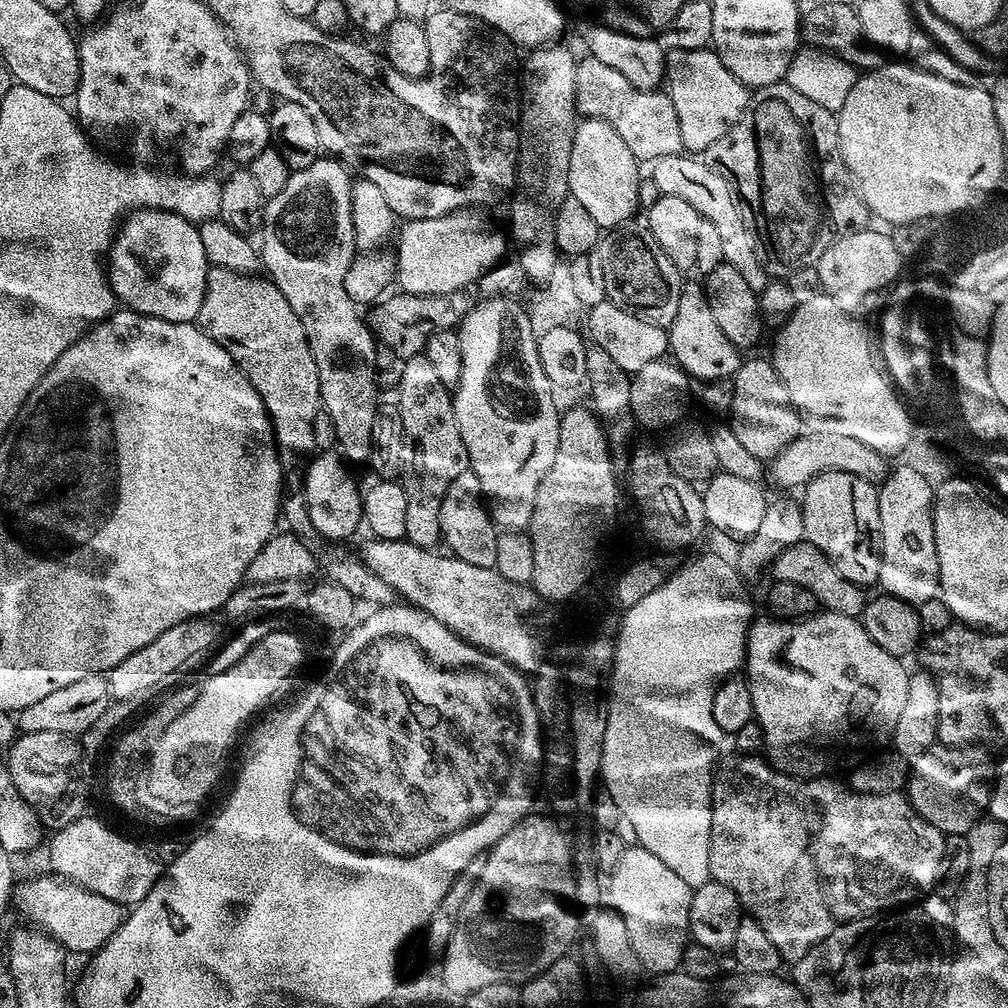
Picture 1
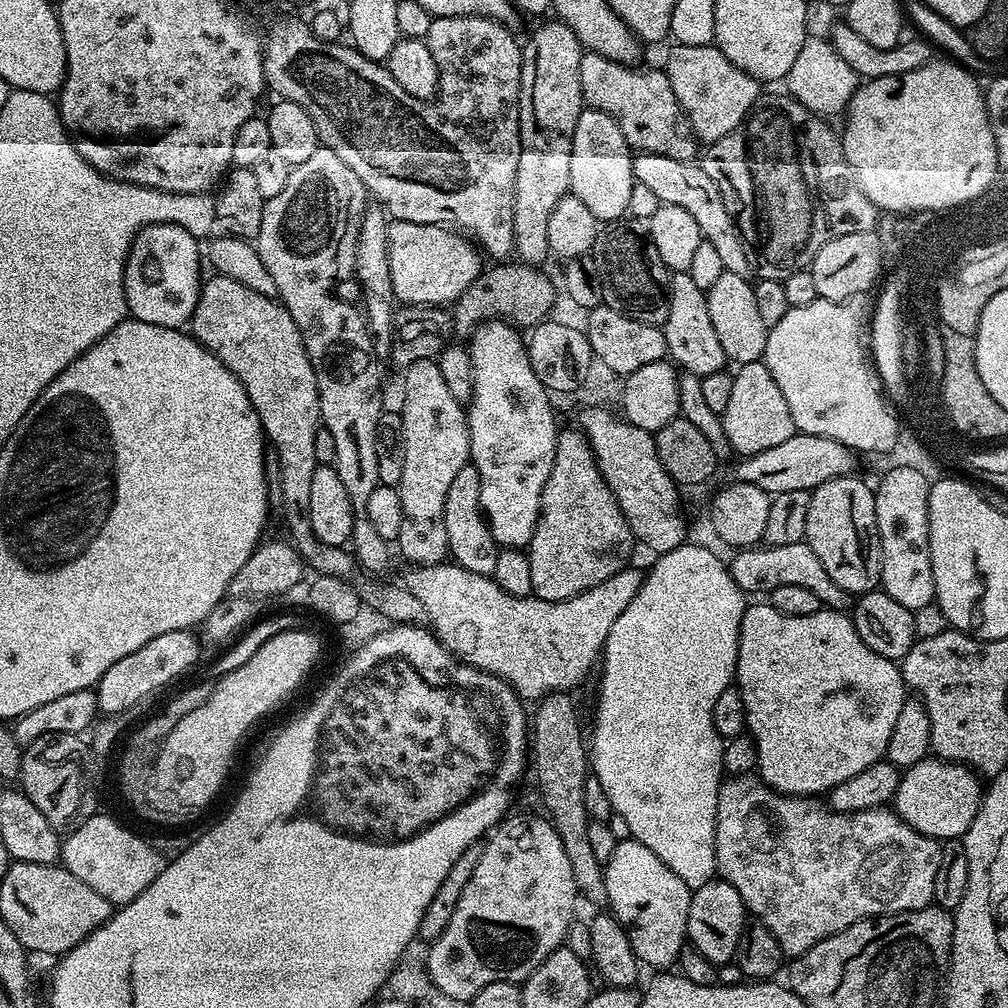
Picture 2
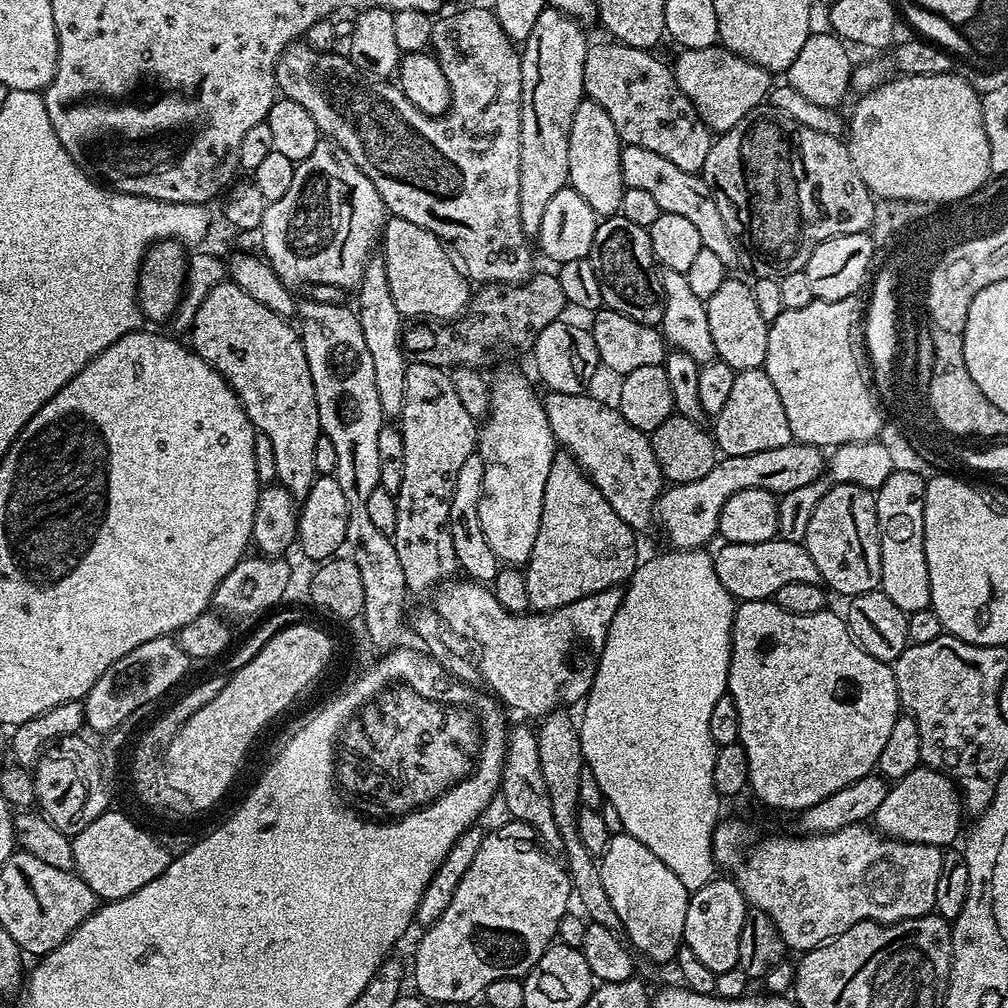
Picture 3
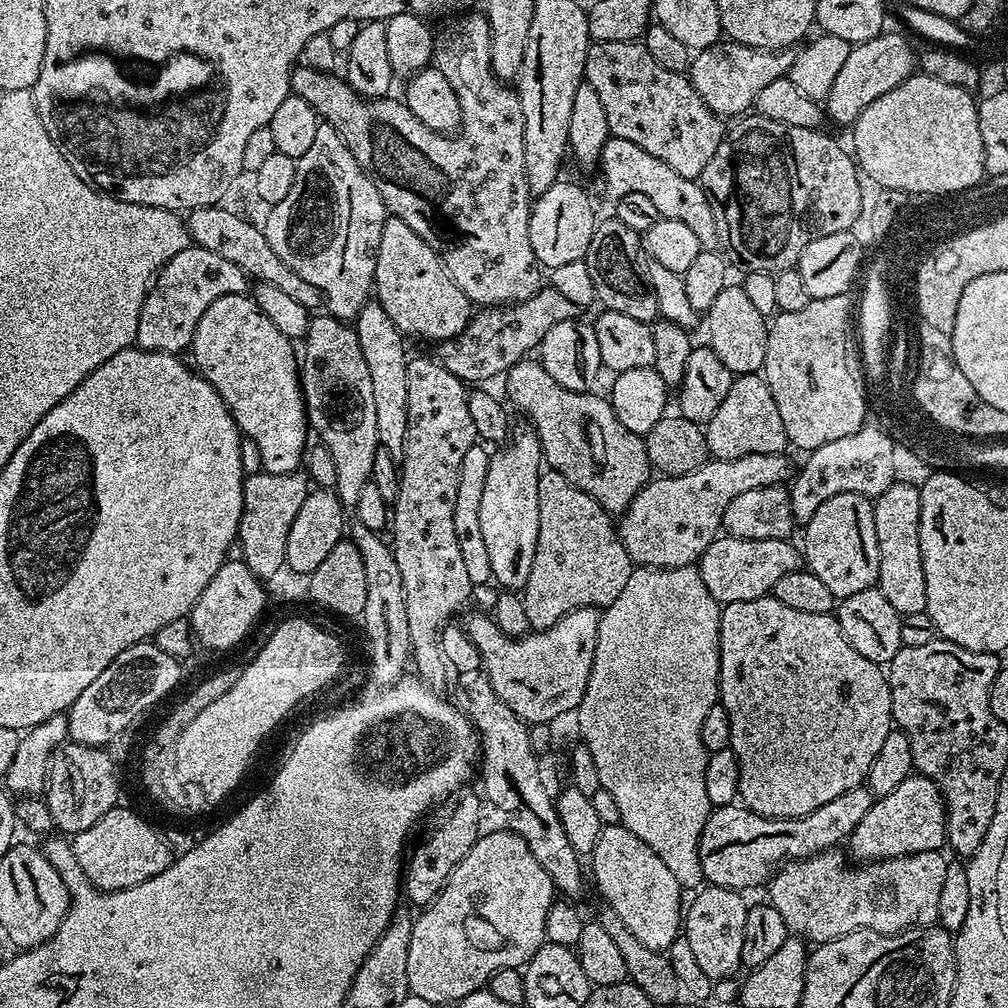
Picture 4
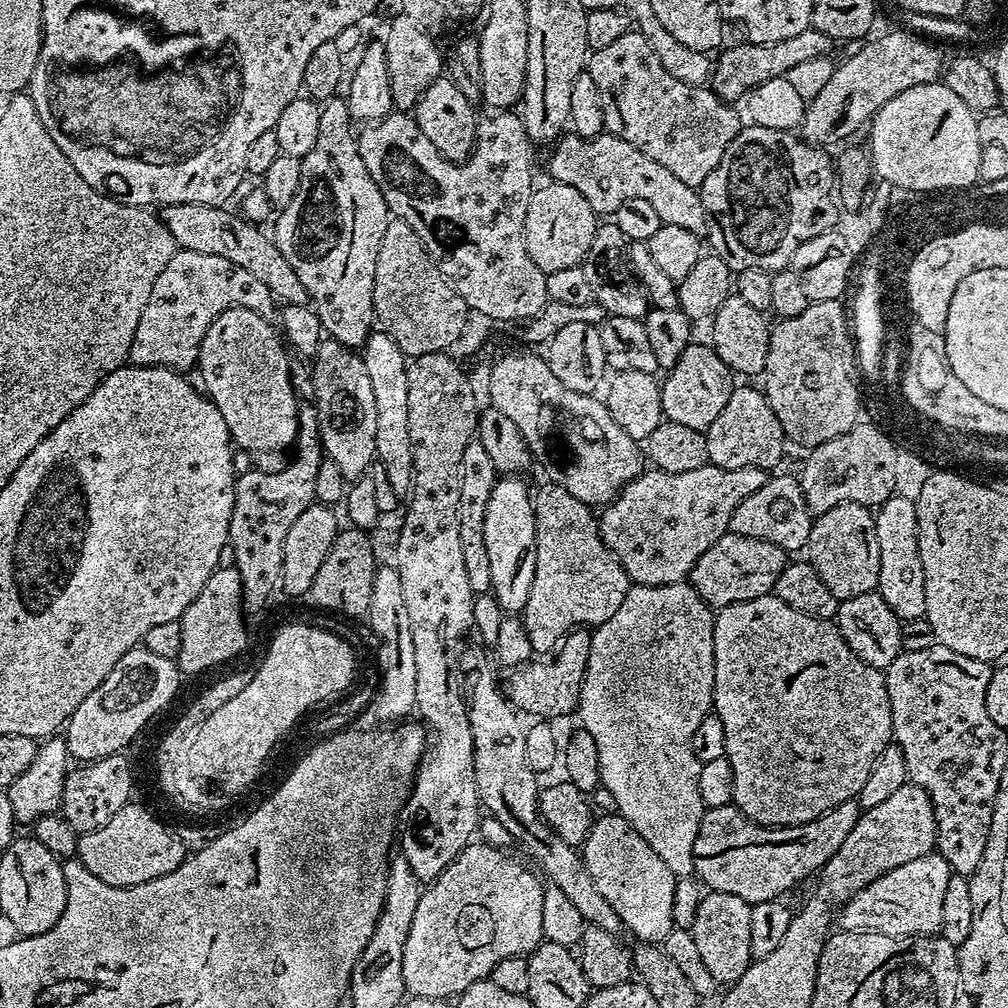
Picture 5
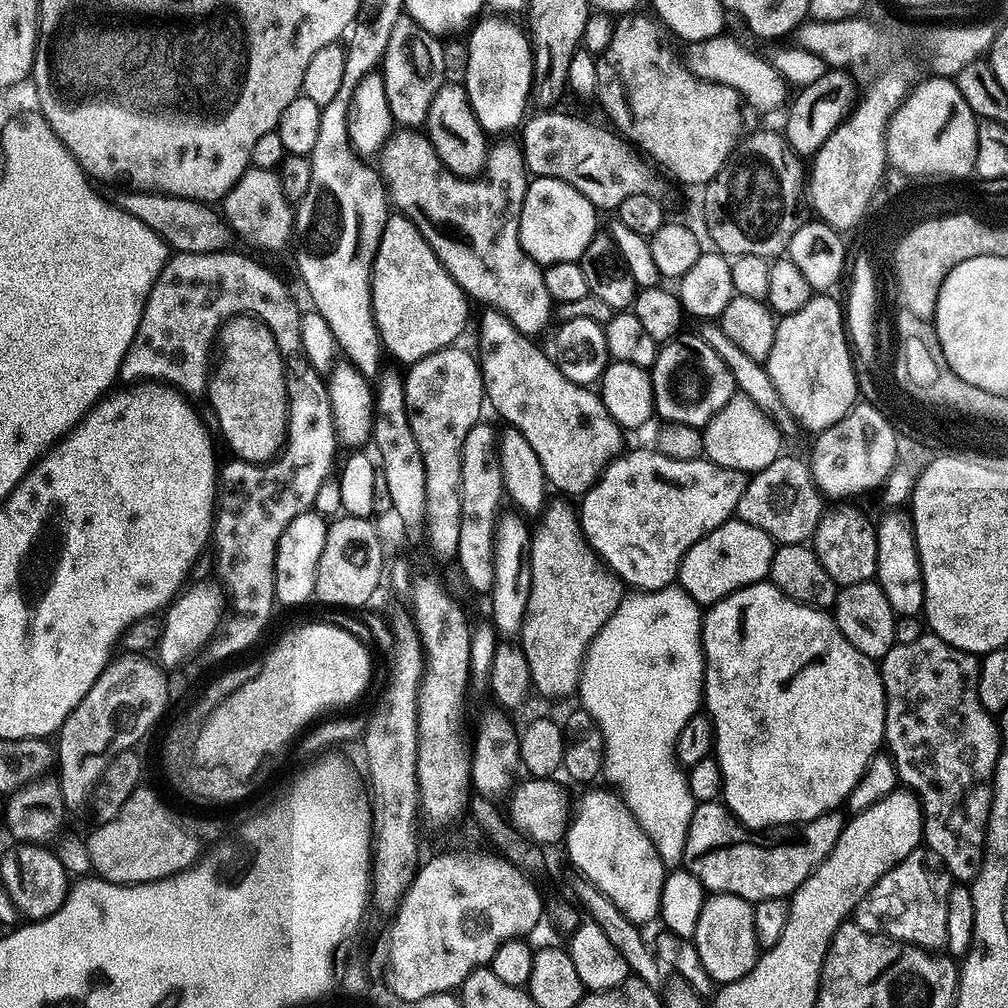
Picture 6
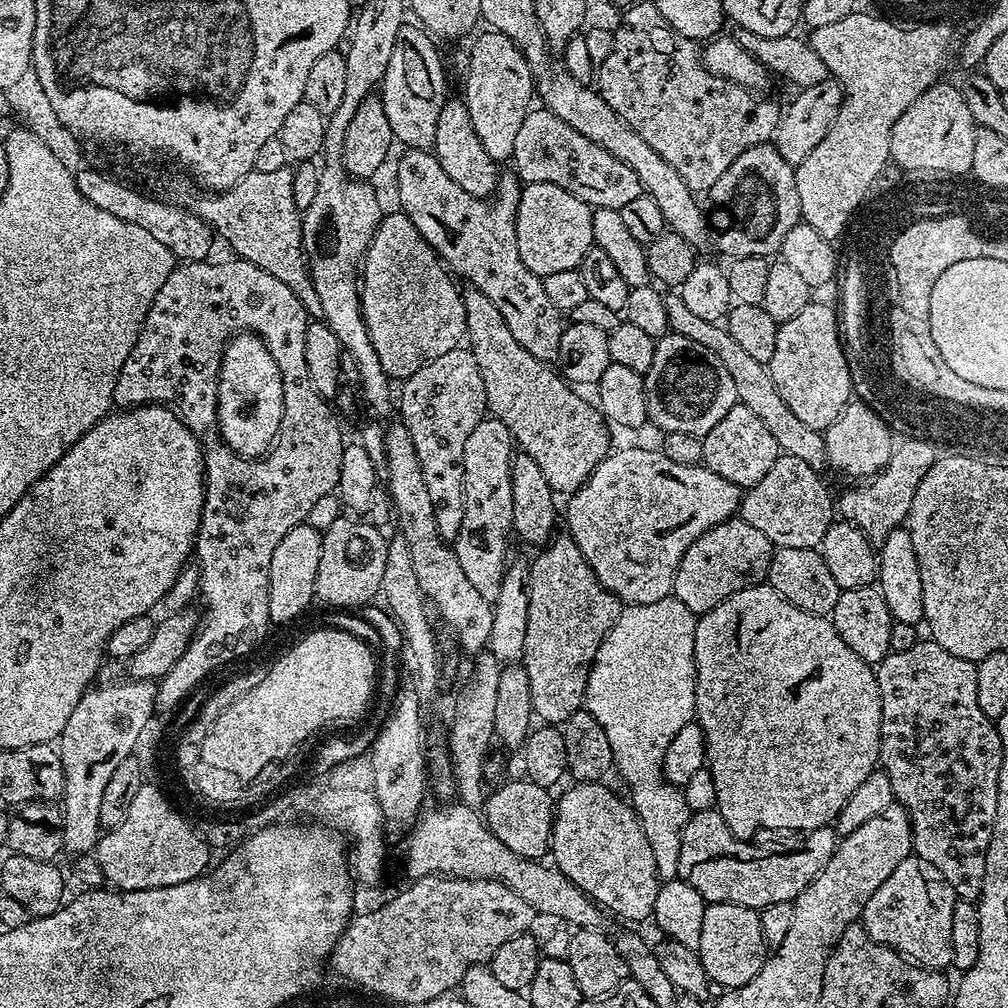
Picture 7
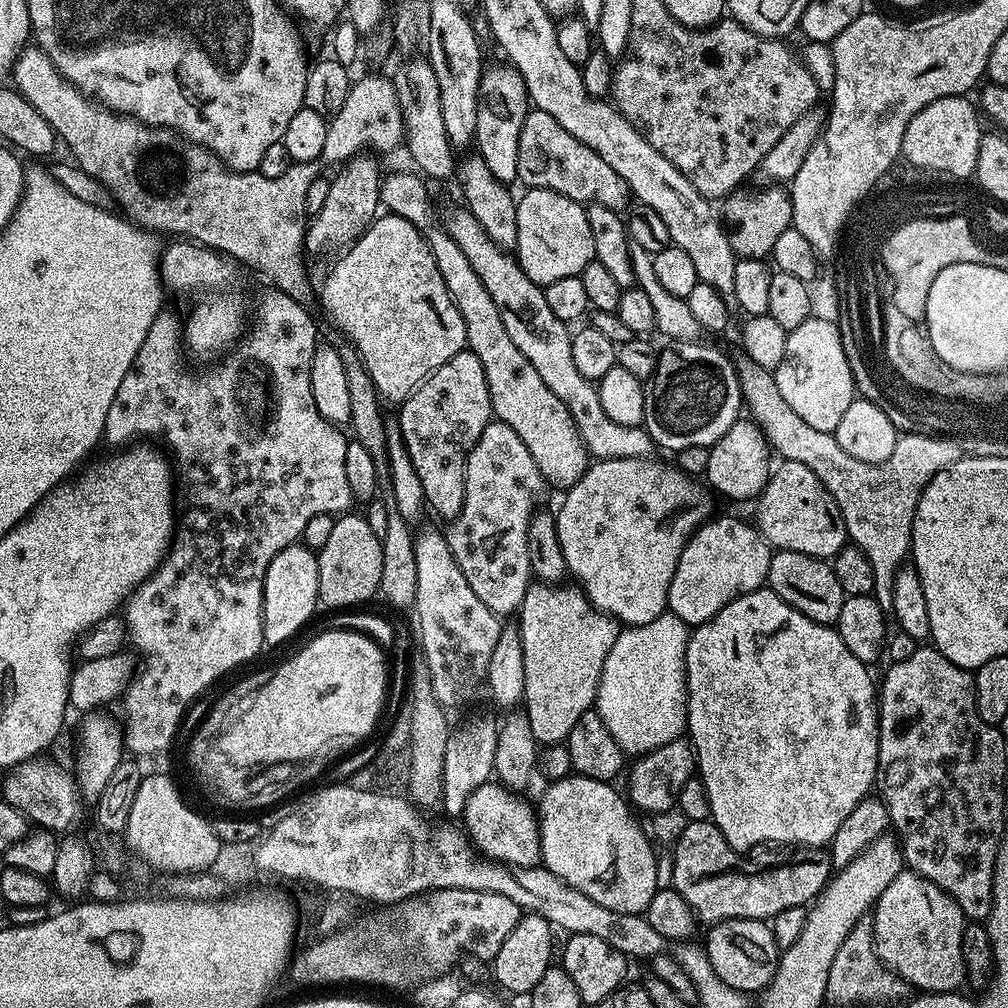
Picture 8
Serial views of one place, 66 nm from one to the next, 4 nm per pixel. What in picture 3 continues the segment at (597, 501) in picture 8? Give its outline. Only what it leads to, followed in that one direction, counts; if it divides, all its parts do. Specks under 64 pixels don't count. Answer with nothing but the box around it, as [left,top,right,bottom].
[654,444,826,550]

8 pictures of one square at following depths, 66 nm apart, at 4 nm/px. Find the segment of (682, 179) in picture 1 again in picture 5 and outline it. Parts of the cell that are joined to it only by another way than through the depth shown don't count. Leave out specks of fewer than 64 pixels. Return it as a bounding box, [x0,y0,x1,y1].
[548,134,708,237]

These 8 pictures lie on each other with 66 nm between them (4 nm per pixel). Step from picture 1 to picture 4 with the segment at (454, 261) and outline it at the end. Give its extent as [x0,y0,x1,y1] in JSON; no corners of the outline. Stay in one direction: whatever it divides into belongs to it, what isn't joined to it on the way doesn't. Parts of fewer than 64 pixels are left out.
[374,215,474,342]

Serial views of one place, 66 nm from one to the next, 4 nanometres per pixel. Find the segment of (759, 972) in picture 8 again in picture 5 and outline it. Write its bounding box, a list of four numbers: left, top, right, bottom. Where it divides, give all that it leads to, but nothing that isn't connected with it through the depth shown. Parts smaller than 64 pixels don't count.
[690,890,754,986]

